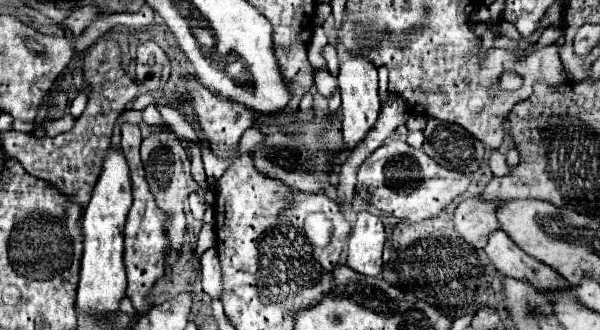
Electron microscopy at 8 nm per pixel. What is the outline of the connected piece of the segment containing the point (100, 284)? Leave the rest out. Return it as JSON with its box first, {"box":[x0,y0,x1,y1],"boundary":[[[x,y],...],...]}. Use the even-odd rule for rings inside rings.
{"box":[77,146,131,314],"boundary":[[[111,146],[103,158],[103,168],[93,188],[91,200],[83,210],[83,258],[77,286],[77,310],[93,314],[119,312],[119,300],[125,294],[127,272],[123,262],[123,226],[131,208],[131,174],[121,148]]]}

